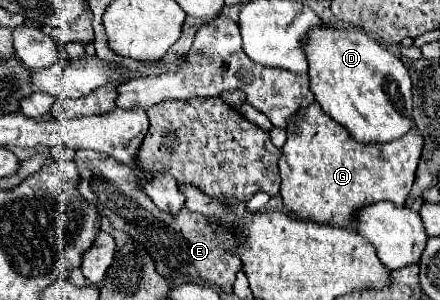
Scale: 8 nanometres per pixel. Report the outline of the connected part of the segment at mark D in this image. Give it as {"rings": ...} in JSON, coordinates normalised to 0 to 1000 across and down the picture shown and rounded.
{"rings":[[[734,83],[707,103],[698,137],[707,303],[734,370],[780,417],[825,483],[911,463],[939,430],[934,257],[907,190],[870,163],[807,90],[766,97]]]}

